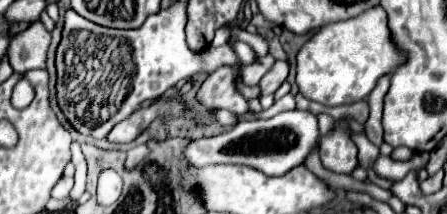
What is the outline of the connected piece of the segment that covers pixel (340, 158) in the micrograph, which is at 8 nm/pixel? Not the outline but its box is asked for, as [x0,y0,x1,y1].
[321,122,357,174]

